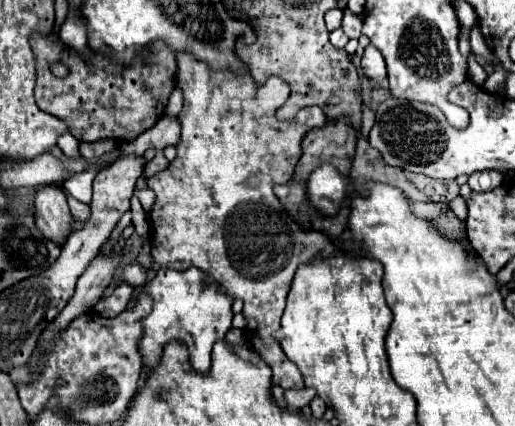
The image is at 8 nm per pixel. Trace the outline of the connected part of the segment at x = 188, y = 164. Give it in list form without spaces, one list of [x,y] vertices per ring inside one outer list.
[[[187,52],[177,54],[177,66],[177,86],[181,88],[185,98],[183,110],[179,112],[181,142],[177,144],[177,158],[169,164],[169,168],[149,178],[149,188],[155,192],[155,204],[149,214],[153,226],[151,256],[163,268],[203,268],[225,288],[229,296],[241,298],[245,302],[243,316],[247,318],[247,340],[271,366],[273,384],[281,386],[283,390],[303,388],[305,384],[303,378],[299,378],[297,366],[283,354],[279,342],[275,342],[273,338],[273,332],[279,330],[285,296],[289,292],[297,266],[321,254],[333,254],[335,246],[321,232],[311,232],[309,228],[299,226],[273,194],[273,186],[285,184],[291,178],[293,168],[301,158],[303,136],[311,128],[323,126],[327,118],[323,110],[309,108],[299,110],[299,114],[289,122],[277,120],[275,110],[281,108],[291,94],[289,84],[279,76],[267,78],[265,84],[255,84],[251,74],[211,70],[205,62]]]

